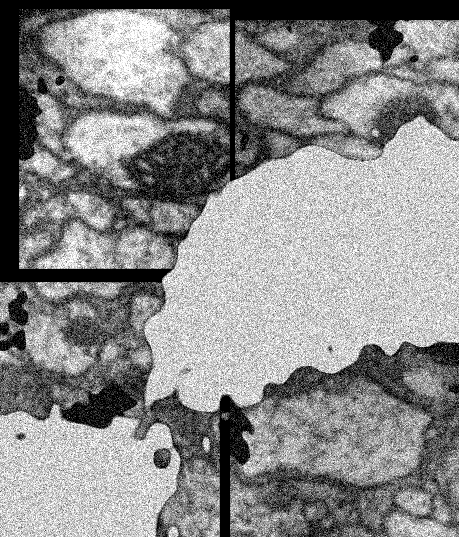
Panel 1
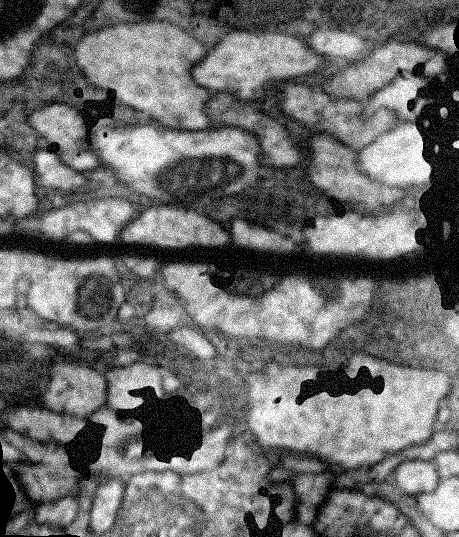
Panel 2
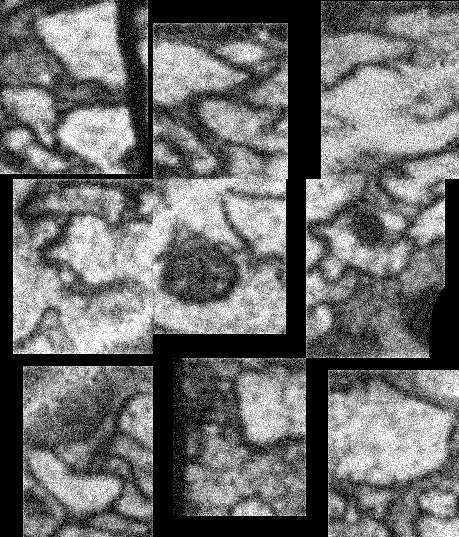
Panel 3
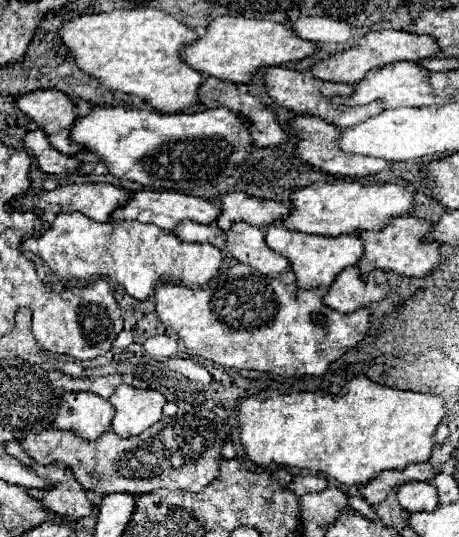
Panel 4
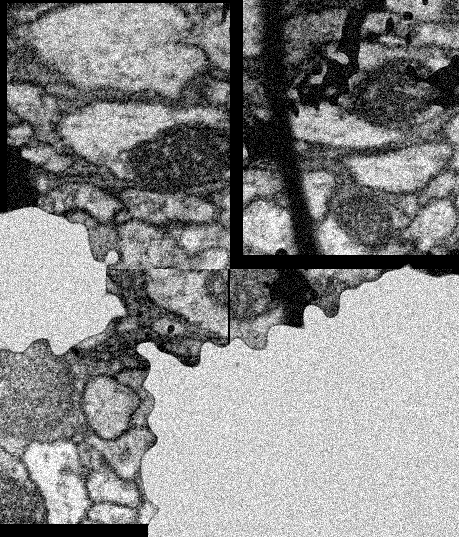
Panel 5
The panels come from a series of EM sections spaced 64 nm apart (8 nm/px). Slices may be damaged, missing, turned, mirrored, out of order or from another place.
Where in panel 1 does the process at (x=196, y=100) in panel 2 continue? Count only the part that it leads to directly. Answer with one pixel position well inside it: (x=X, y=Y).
(x=123, y=55)

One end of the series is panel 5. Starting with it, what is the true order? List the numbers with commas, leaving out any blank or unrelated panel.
5, 1, 3, 4, 2

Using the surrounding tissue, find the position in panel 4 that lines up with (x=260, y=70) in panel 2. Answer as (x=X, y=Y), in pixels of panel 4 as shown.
(x=260, y=57)

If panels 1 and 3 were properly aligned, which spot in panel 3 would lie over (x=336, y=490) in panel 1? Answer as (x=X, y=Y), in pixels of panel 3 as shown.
(x=355, y=492)

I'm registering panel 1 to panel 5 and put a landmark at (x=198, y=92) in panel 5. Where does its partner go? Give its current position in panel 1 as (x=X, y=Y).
(x=178, y=103)

